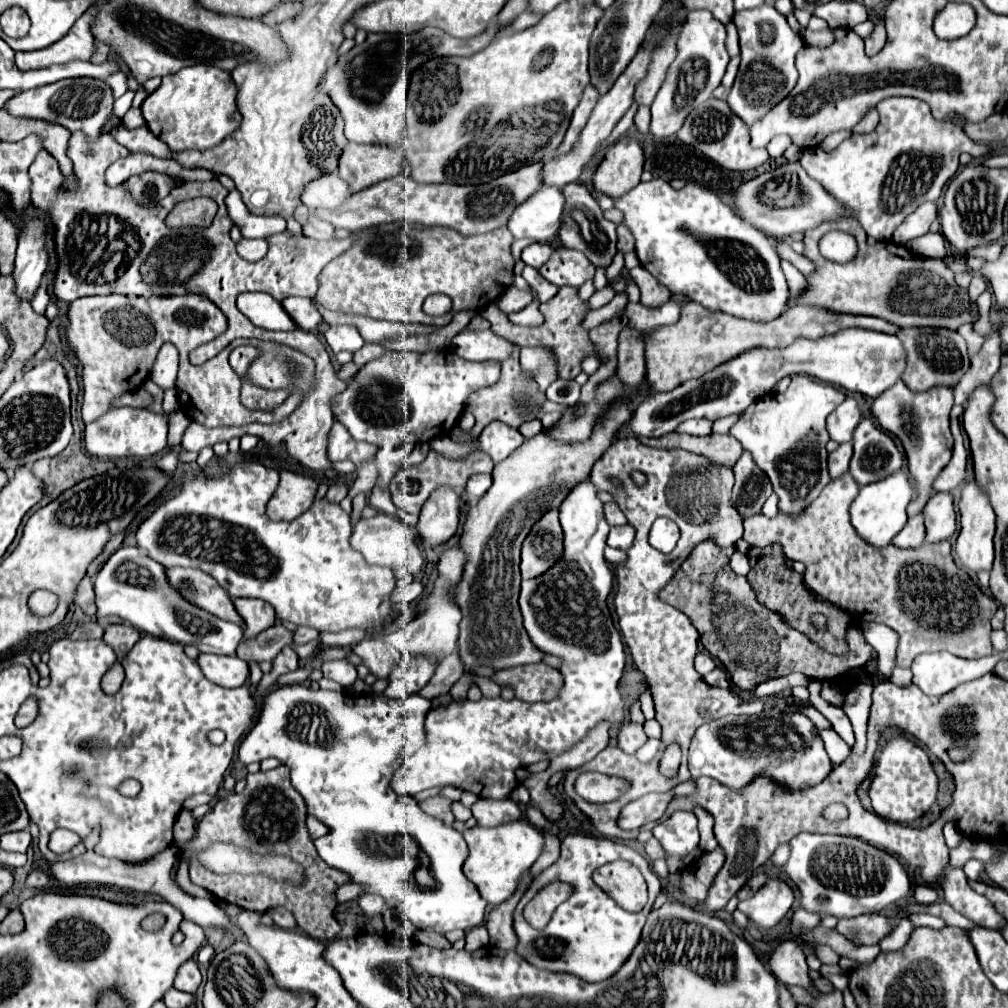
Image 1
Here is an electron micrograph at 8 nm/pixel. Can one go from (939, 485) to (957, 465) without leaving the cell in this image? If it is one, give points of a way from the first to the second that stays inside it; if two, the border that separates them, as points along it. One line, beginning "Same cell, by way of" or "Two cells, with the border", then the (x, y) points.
Same cell, by way of (946, 476)

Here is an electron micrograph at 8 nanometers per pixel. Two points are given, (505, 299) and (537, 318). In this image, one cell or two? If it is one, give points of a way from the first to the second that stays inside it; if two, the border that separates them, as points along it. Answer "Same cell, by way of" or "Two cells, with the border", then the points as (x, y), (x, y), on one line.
Two cells, with the border (507, 314), (521, 311), (522, 309), (524, 309), (524, 307), (527, 307), (536, 297)

